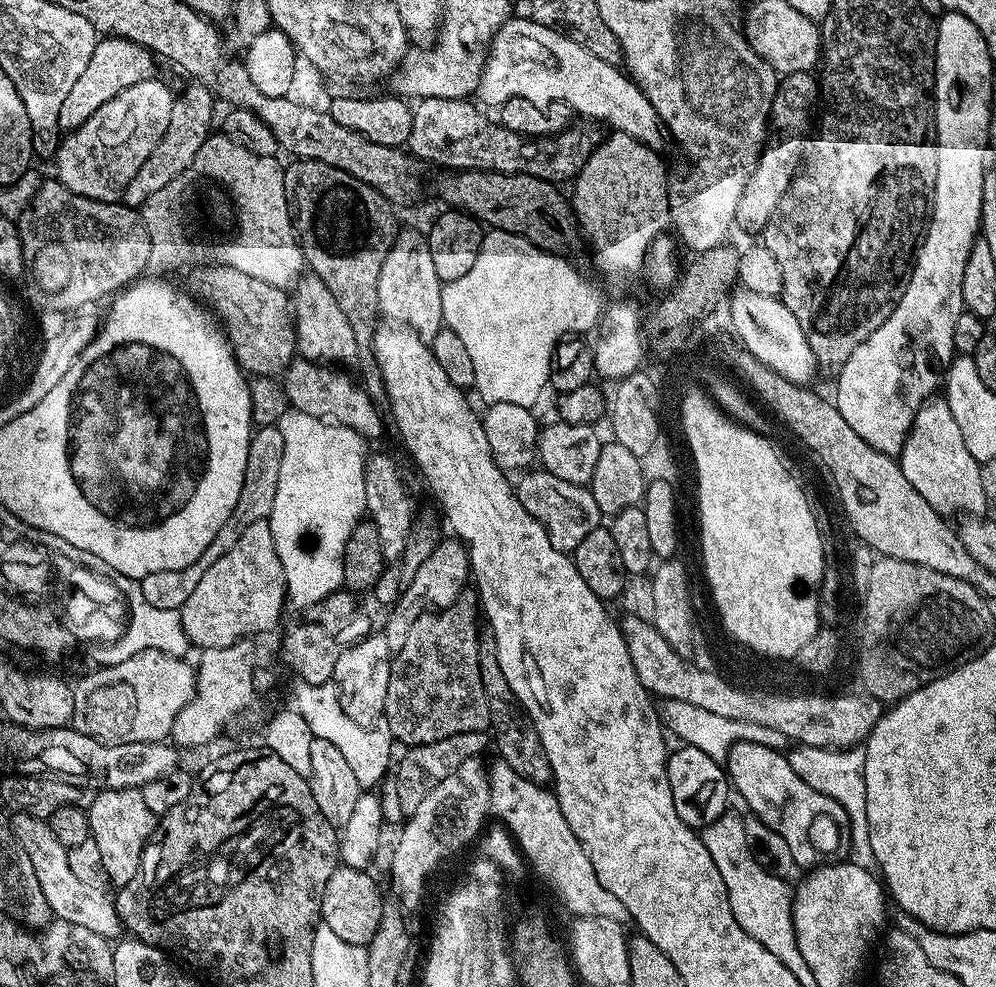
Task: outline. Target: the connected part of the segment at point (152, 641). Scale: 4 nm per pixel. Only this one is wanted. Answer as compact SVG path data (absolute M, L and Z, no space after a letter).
M114 574L112 580L115 586L124 594L130 608L130 620L126 632L114 640L100 642L98 640L87 644L84 654L97 667L108 667L110 665L121 665L127 659L142 650L154 649L171 656L185 657L190 650L188 635L182 626L181 616L178 610L161 610L152 606L143 597L139 580L132 579L128 575Z

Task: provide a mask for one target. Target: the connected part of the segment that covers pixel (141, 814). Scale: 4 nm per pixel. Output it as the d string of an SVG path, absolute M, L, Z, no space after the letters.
M106 788L95 793L92 805L87 805L91 839L98 842L98 855L106 869L109 885L117 889L126 886L134 874L138 874L142 854L148 840L156 833L158 818L150 806L146 806L138 788Z

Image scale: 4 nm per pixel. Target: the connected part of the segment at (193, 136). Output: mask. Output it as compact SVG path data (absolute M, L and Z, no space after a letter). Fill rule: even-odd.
M195 82L189 83L184 93L177 95L172 101L170 110L170 126L166 126L166 134L154 146L154 154L146 158L142 170L134 174L132 181L126 185L122 193L123 203L130 208L139 209L150 198L150 194L158 194L168 184L173 183L187 168L196 163L196 155L203 144L208 141L212 128L212 111L218 107L209 88ZM212 128L212 129L211 129Z

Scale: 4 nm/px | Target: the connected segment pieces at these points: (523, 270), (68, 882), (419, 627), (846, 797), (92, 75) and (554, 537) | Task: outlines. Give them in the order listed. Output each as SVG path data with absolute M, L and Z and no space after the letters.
M489 231L480 248L478 262L462 278L449 280L442 287L442 314L445 325L462 338L474 361L475 391L488 404L513 404L532 408L547 389L552 375L552 354L561 340L573 334L588 334L599 325L605 311L600 305L600 288L587 280L562 256L541 252L522 236Z
M17 812L11 817L10 827L22 850L26 850L30 866L34 866L38 886L42 886L42 894L46 894L46 902L50 902L53 917L56 920L86 926L86 930L94 930L94 934L104 937L105 940L115 941L121 935L119 932L122 932L115 903L105 893L89 890L86 882L78 882L74 870L70 870L68 849L55 840L47 819Z
M462 594L448 608L439 609L435 612L427 612L418 618L418 622L414 622L413 629L410 630L410 638L406 638L405 645L402 650L395 653L392 658L392 673L390 674L390 682L386 686L386 702L384 703L383 723L388 729L389 736L393 741L404 743L404 746L415 746L417 744L429 744L430 742L438 742L442 738L450 738L454 734L466 734L467 732L488 732L490 728L490 710L486 706L486 698L482 690L482 678L480 677L480 667L478 666L478 646L480 645L481 625L476 624L476 616L478 620L478 600L475 595Z
M805 744L793 747L793 752L787 753L790 766L794 766L794 774L798 774L798 778L802 778L802 782L806 782L806 786L810 786L814 790L818 790L818 794L826 794L830 798L834 798L842 806L842 810L846 810L848 821L850 822L850 849L851 863L862 866L866 869L873 867L872 847L870 846L870 830L868 829L868 819L866 818L866 782L864 781L864 749L860 746L850 748L819 748L818 746L806 746Z
M108 34L103 38L97 39L94 46L94 54L90 62L86 62L86 70L82 70L78 82L74 82L73 88L66 94L62 101L62 107L58 109L58 126L61 133L73 132L98 106L110 102L114 94L122 94L126 86L134 86L138 82L146 82L157 75L156 64L158 60L148 49L134 40L129 40L127 36L119 34Z
M543 470L525 471L520 478L514 484L518 502L522 502L527 512L544 527L550 542L559 552L575 552L578 542L582 542L590 530L601 527L598 502L594 502L594 494L585 485L562 482L562 478Z

